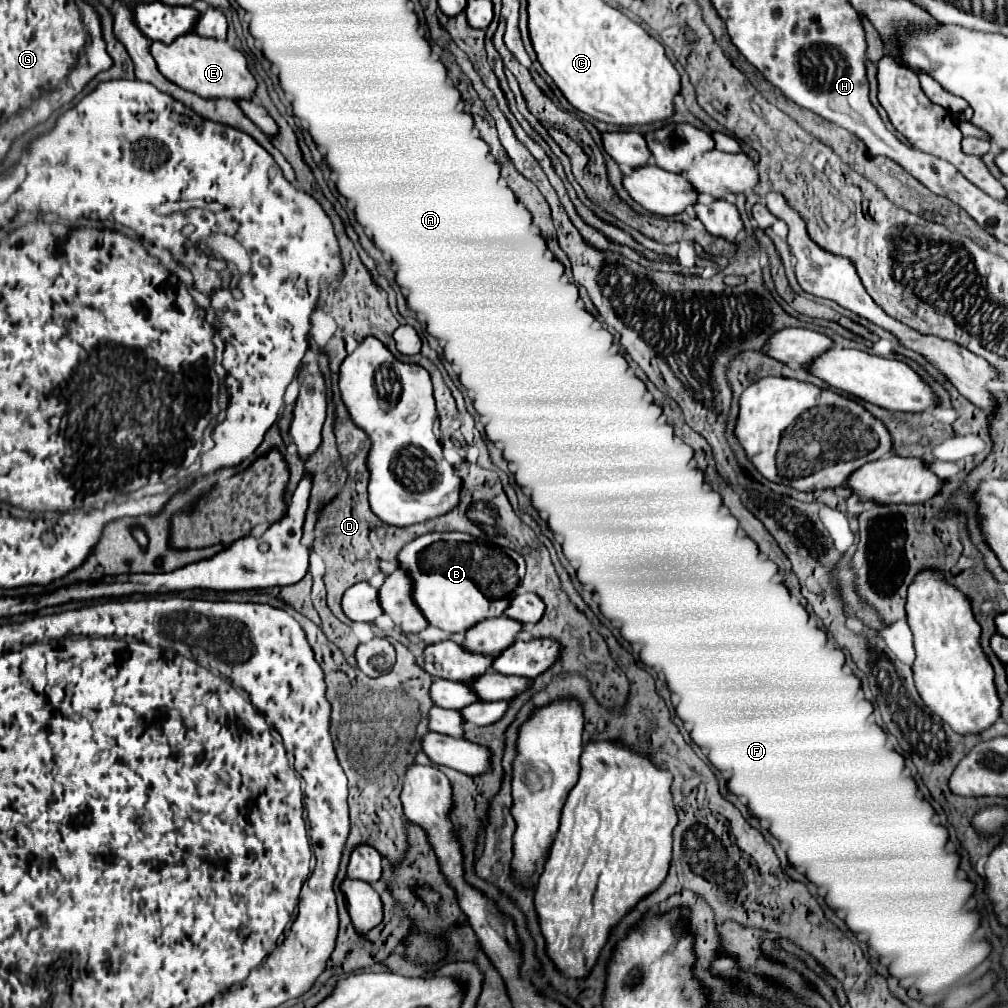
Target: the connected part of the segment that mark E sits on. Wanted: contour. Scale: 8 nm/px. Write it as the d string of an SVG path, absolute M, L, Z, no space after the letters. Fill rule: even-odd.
M194 32L178 36L172 44L164 44L158 40L150 42L150 54L154 56L154 62L168 78L170 82L178 84L184 90L190 90L194 94L202 94L204 98L252 98L256 80L248 70L246 58L228 44L228 40L216 40L216 38L202 38Z

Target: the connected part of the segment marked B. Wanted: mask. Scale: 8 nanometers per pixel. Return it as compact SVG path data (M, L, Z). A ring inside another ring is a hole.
M430 532L398 552L398 564L412 580L412 598L430 626L444 632L466 632L476 622L504 614L520 586L518 566L524 558L466 532Z

